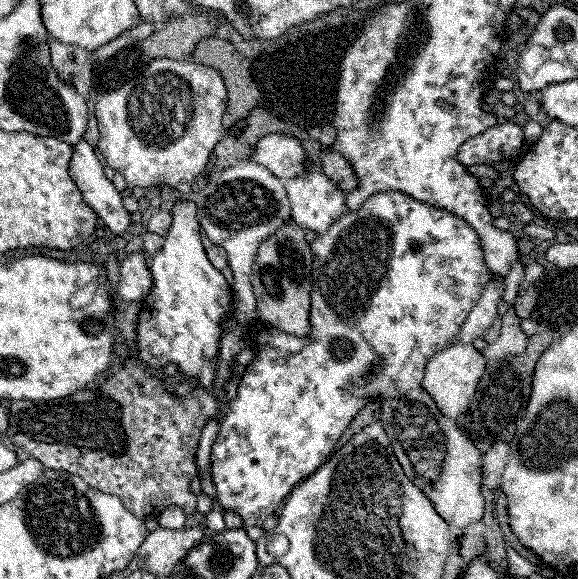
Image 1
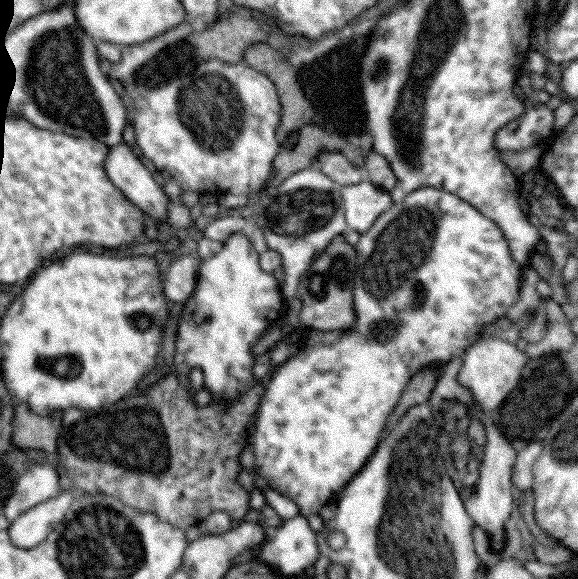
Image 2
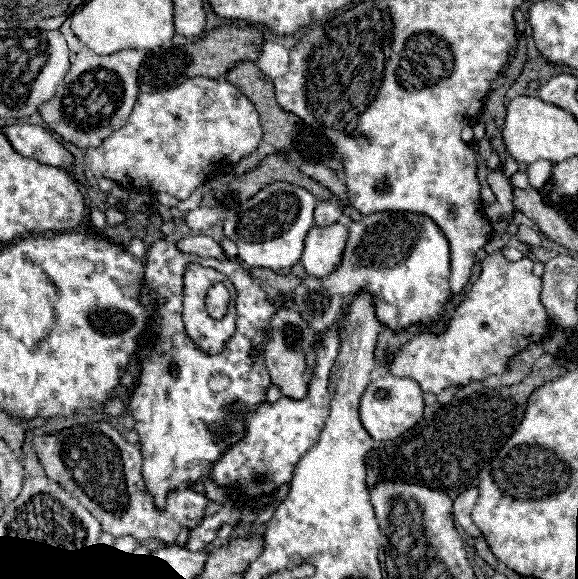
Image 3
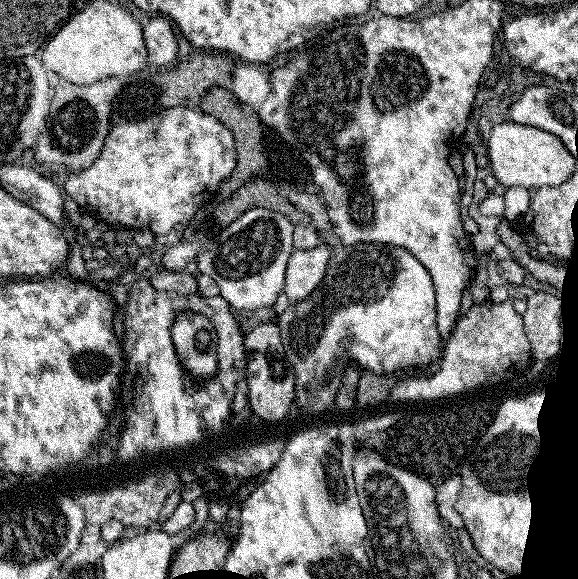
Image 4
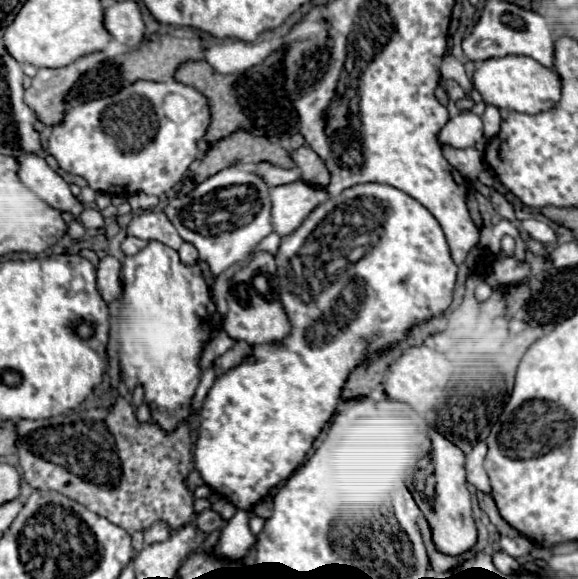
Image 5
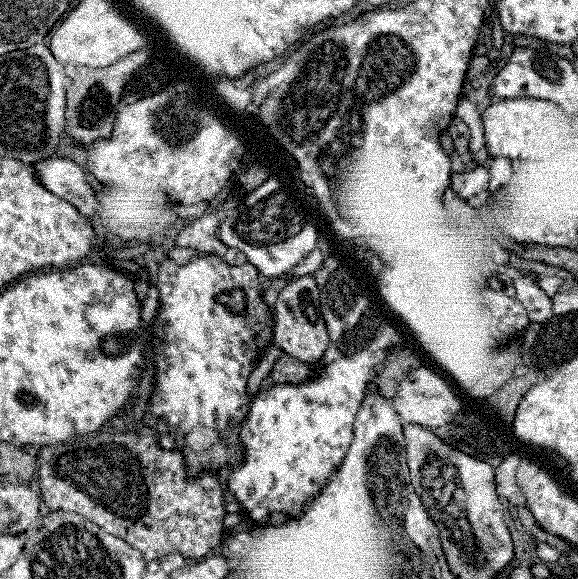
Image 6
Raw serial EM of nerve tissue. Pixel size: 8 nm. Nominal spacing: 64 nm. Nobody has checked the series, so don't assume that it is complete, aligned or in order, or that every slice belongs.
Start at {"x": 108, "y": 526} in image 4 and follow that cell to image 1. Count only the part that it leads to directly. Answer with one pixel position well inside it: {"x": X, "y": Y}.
{"x": 174, "y": 519}

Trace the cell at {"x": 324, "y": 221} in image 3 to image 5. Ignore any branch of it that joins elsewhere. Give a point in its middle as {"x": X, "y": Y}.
{"x": 277, "y": 177}

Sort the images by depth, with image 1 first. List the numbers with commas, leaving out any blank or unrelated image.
1, 2, 5, 6, 4, 3

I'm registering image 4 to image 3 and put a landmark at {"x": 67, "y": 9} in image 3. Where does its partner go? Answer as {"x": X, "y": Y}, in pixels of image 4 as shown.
{"x": 43, "y": 41}

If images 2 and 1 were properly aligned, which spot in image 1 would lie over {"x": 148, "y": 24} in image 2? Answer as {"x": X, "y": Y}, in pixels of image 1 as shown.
{"x": 111, "y": 27}

